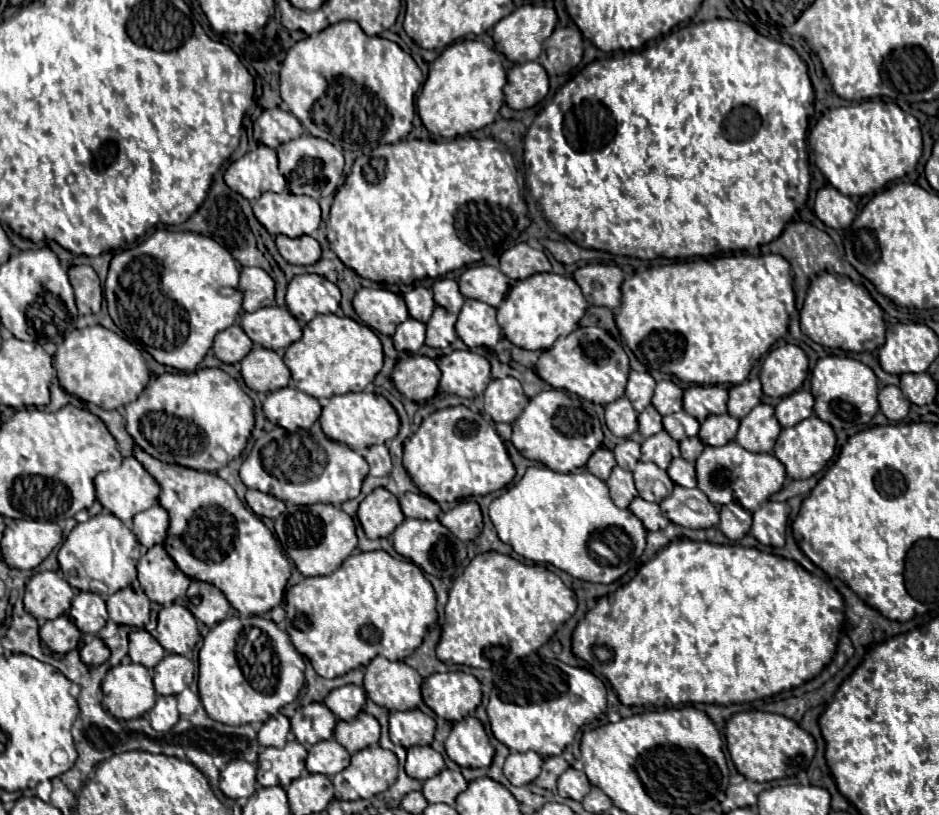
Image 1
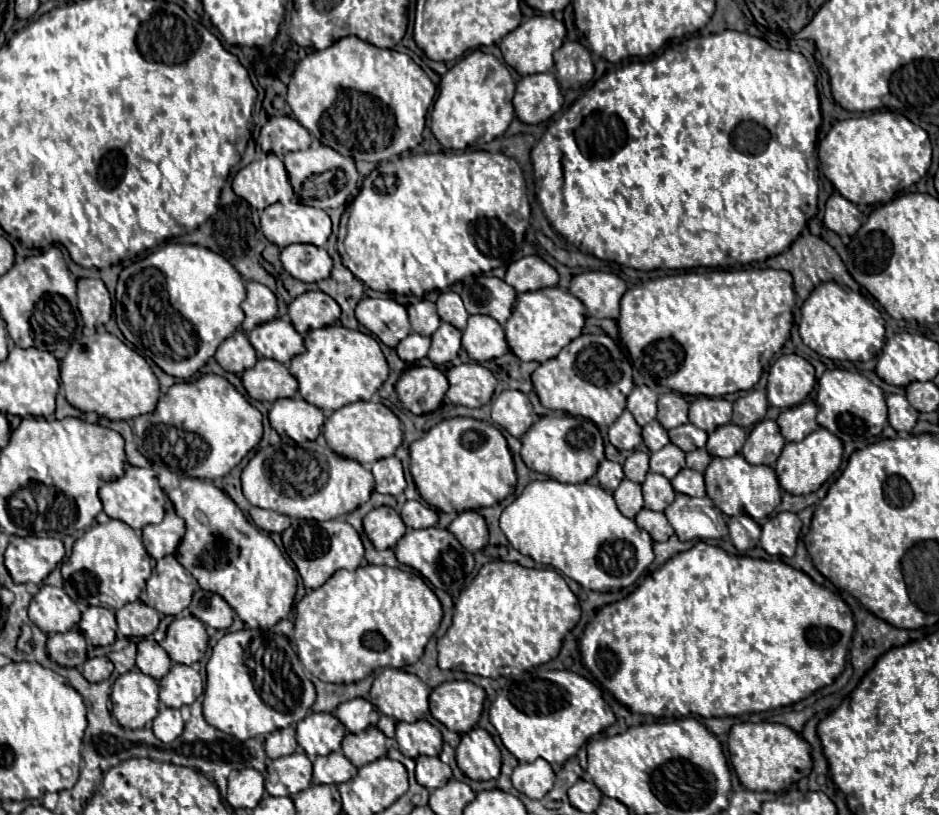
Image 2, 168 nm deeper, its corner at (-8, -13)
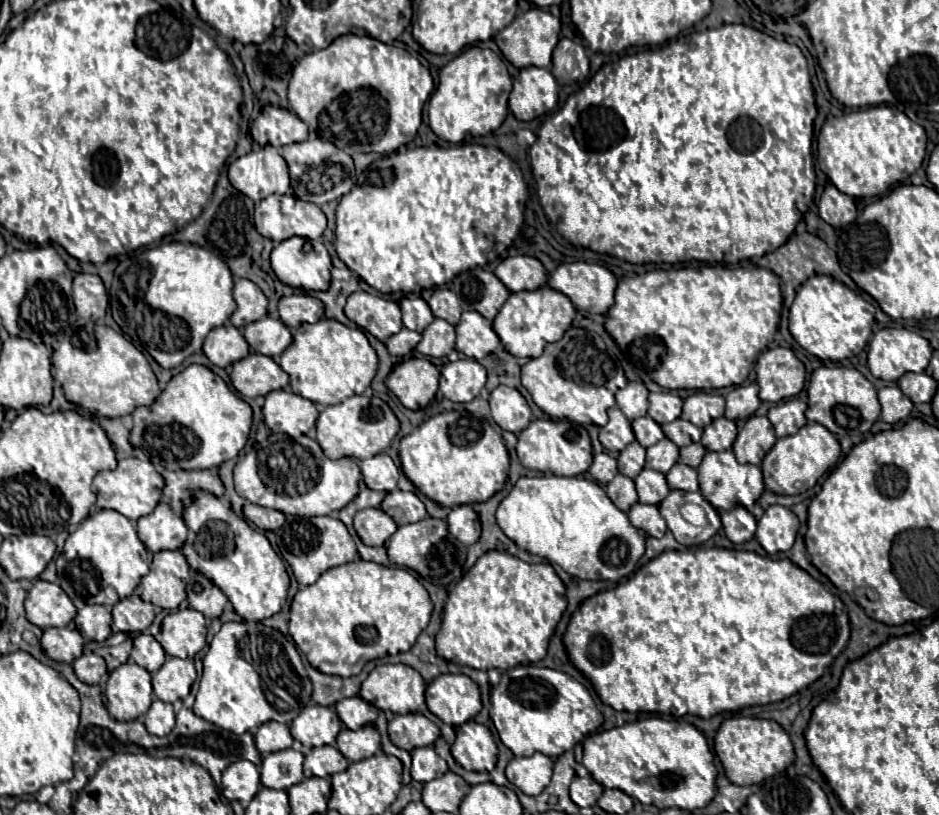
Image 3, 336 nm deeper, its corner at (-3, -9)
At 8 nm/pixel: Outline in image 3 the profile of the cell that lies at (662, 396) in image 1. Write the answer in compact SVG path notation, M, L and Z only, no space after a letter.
M659 391L649 395L649 417L653 417L653 421L657 421L659 425L679 419L681 409L683 409L683 401L675 393Z

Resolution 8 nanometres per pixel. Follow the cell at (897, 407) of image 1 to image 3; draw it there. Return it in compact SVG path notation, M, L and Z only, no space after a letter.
M883 387L879 391L879 403L881 403L881 419L897 425L903 419L907 419L907 415L913 409L913 403L901 393L899 387Z

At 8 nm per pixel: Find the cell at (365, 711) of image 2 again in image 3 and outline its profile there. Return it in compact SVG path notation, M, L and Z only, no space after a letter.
M349 697L349 699L337 701L335 711L349 729L359 729L363 725L375 723L377 713L379 713L377 707L373 707L371 703L367 703L361 697Z

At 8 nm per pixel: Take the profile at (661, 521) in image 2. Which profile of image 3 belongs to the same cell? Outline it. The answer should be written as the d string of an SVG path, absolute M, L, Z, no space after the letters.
M635 503L629 509L629 521L633 527L645 531L651 537L663 537L667 531L665 519L659 513L657 505L643 505L643 503Z

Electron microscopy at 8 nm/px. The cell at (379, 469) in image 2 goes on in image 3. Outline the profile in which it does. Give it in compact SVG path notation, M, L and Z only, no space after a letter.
M379 453L371 459L361 461L361 473L363 473L363 481L369 489L387 491L387 493L397 489L399 469L387 453Z

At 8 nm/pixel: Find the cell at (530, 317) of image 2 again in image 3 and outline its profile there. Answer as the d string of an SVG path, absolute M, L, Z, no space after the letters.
M543 285L535 291L511 293L499 315L493 321L493 329L499 335L505 349L515 357L539 357L547 343L555 343L571 327L575 319L575 307L561 291Z

